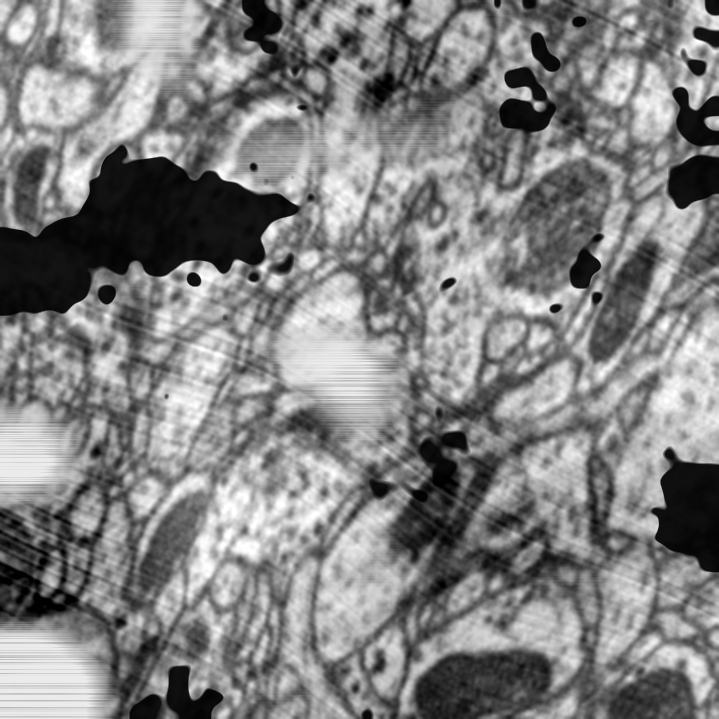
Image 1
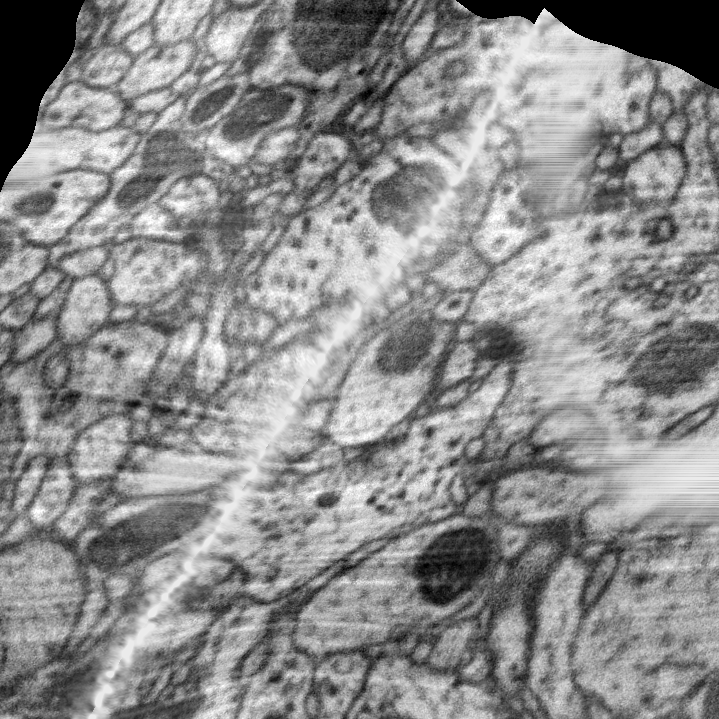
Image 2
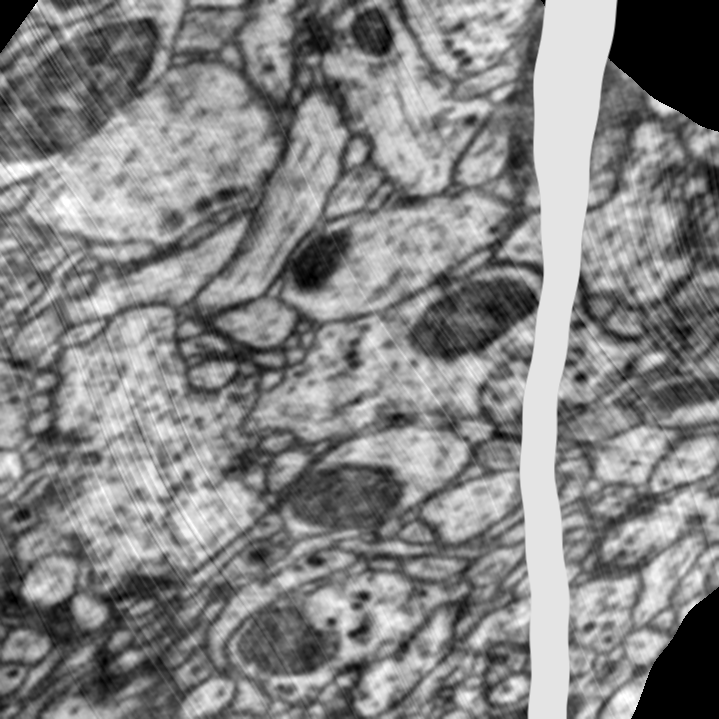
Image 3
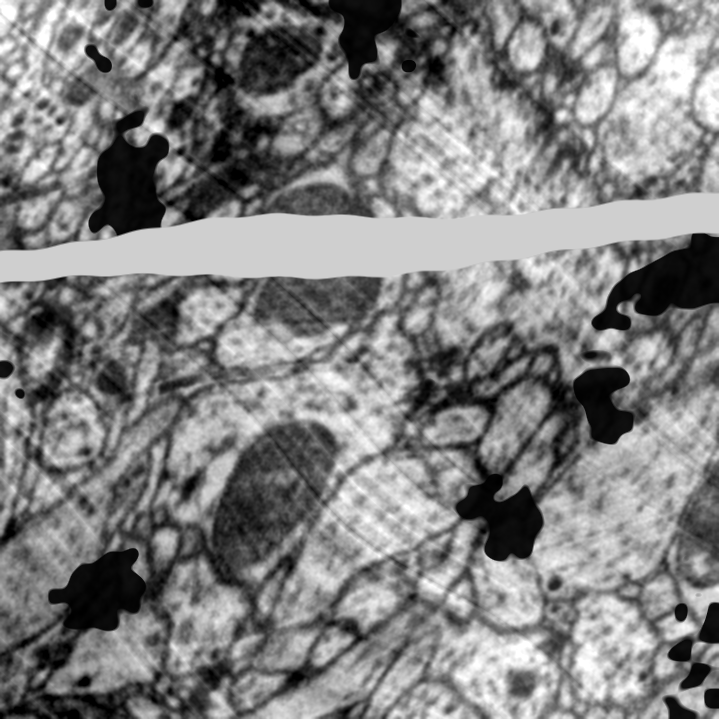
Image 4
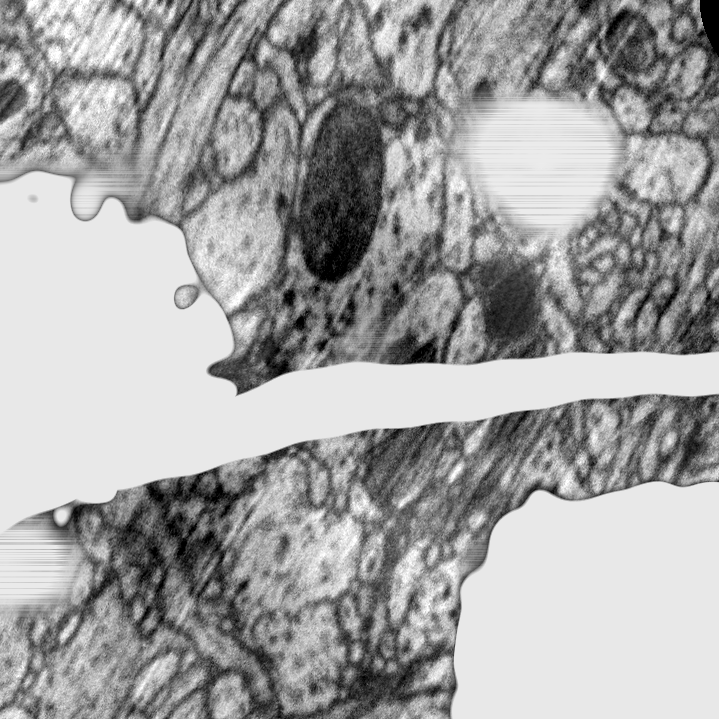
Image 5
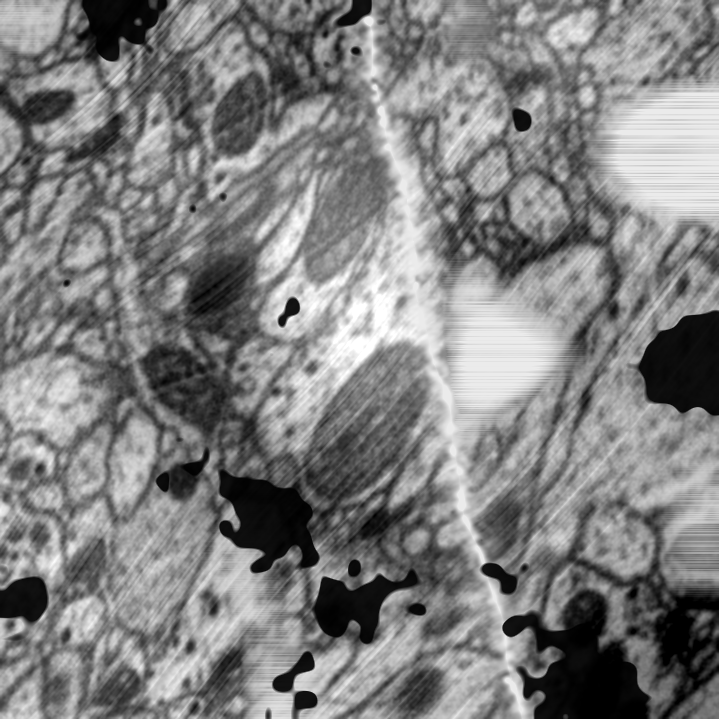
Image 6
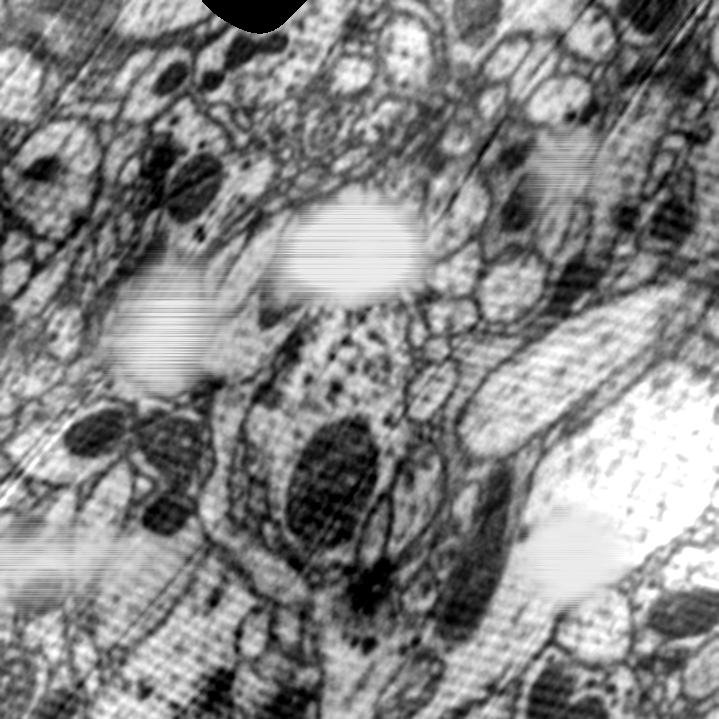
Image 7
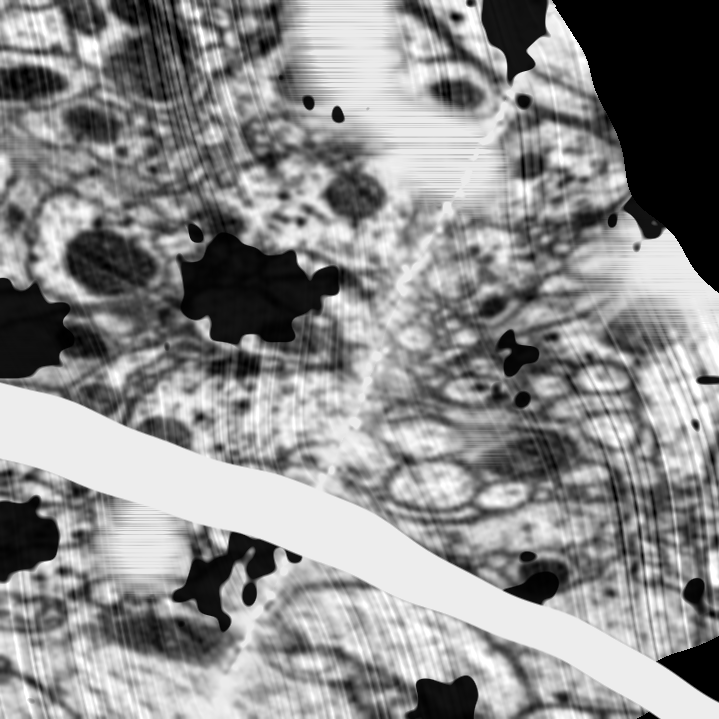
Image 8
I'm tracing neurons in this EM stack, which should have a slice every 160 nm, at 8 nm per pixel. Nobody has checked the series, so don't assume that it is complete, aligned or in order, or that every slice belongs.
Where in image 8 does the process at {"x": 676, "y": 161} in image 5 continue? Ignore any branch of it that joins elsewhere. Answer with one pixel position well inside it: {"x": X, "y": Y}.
{"x": 89, "y": 262}

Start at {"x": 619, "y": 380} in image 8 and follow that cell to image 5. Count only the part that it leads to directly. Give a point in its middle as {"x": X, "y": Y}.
{"x": 229, "y": 704}

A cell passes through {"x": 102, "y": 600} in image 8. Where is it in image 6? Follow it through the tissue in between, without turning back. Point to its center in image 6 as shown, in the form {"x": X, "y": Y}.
{"x": 450, "y": 535}

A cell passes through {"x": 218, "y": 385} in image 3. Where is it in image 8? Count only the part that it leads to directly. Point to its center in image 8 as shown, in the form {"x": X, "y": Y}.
{"x": 422, "y": 439}

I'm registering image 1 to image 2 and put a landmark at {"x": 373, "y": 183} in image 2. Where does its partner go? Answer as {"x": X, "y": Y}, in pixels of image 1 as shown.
{"x": 226, "y": 157}

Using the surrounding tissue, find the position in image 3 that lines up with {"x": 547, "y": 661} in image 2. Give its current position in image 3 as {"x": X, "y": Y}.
{"x": 279, "y": 150}

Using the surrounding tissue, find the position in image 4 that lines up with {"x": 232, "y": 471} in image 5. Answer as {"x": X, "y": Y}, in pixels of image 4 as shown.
{"x": 495, "y": 344}

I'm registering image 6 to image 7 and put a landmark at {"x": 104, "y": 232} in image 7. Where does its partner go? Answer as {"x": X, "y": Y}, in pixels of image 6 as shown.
{"x": 142, "y": 158}

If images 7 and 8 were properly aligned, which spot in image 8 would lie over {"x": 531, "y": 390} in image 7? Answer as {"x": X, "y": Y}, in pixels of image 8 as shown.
{"x": 318, "y": 611}

